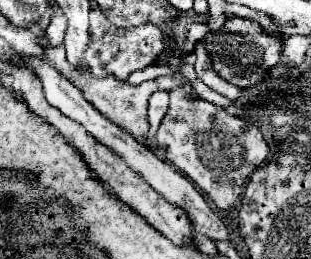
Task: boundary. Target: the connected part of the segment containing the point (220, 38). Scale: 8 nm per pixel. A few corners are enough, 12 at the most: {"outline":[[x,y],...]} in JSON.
{"outline":[[231,17],[203,41],[215,71],[251,87],[279,63],[279,37]]}

